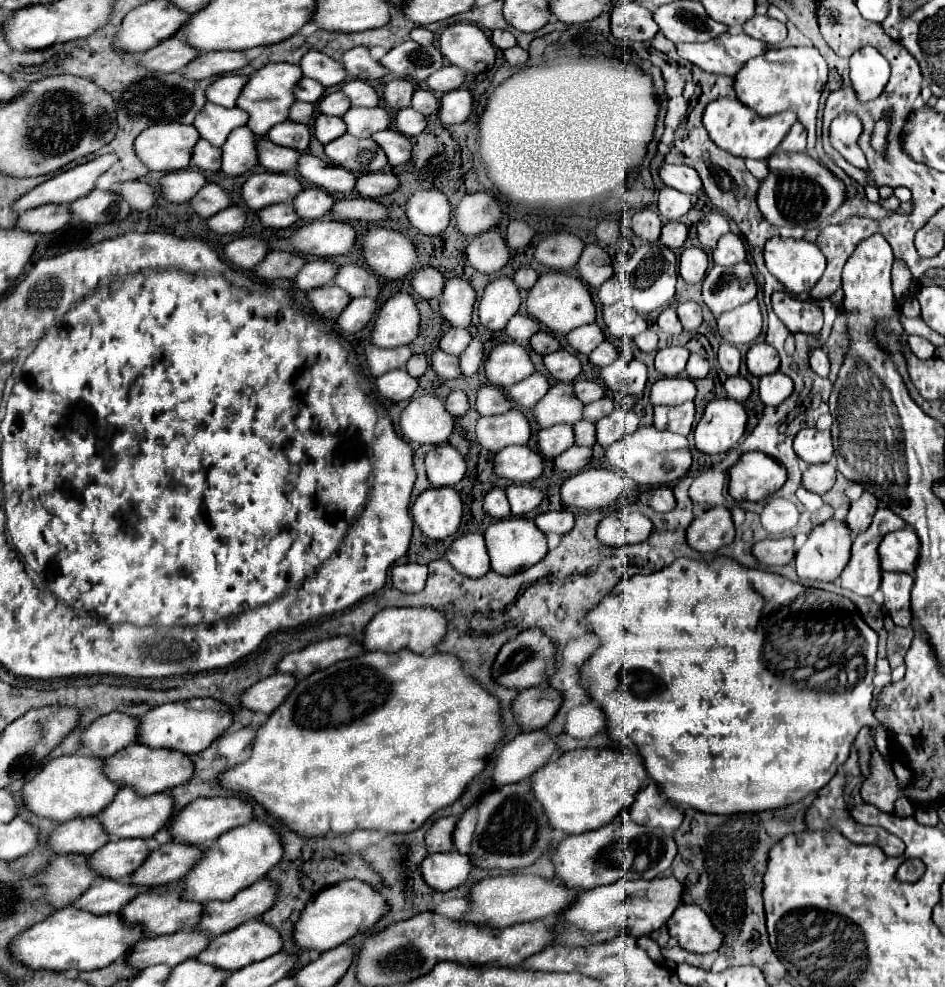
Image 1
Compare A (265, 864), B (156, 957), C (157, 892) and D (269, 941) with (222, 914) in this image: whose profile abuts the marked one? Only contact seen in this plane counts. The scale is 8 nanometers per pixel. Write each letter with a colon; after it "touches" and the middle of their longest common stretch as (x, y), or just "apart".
A: touches (236, 893)
B: touches (203, 932)
C: touches (200, 917)
D: touches (236, 927)

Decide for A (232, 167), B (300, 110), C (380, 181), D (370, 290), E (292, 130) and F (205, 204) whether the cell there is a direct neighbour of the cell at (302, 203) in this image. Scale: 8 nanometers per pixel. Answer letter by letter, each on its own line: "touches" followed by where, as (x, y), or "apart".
A: apart
B: apart
C: apart
D: apart
E: apart
F: apart

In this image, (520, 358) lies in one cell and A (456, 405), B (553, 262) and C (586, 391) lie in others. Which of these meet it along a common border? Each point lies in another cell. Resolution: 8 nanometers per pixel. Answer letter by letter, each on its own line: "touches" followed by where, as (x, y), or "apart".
A: apart
B: apart
C: apart

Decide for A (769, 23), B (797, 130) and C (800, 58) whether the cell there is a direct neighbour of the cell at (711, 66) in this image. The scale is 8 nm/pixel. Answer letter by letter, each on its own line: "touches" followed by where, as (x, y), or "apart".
A: touches (757, 39)
B: apart
C: touches (750, 59)

